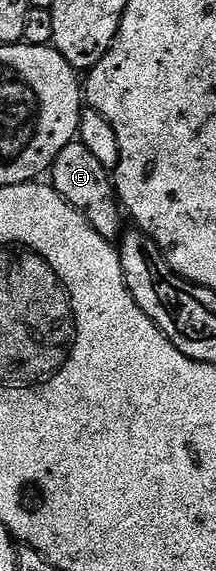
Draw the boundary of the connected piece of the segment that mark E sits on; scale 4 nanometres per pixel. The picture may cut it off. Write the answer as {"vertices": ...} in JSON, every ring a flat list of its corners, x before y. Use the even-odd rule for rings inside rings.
{"vertices":[[79,140,69,143,59,152,59,157,50,168,49,178,51,186,56,189,59,195,68,201,73,208,79,209,87,218,89,225,105,240,110,242,116,241,122,233,121,216,123,220,123,212,120,203,116,197,116,189,112,182,110,171,99,162,95,155,88,150]]}

